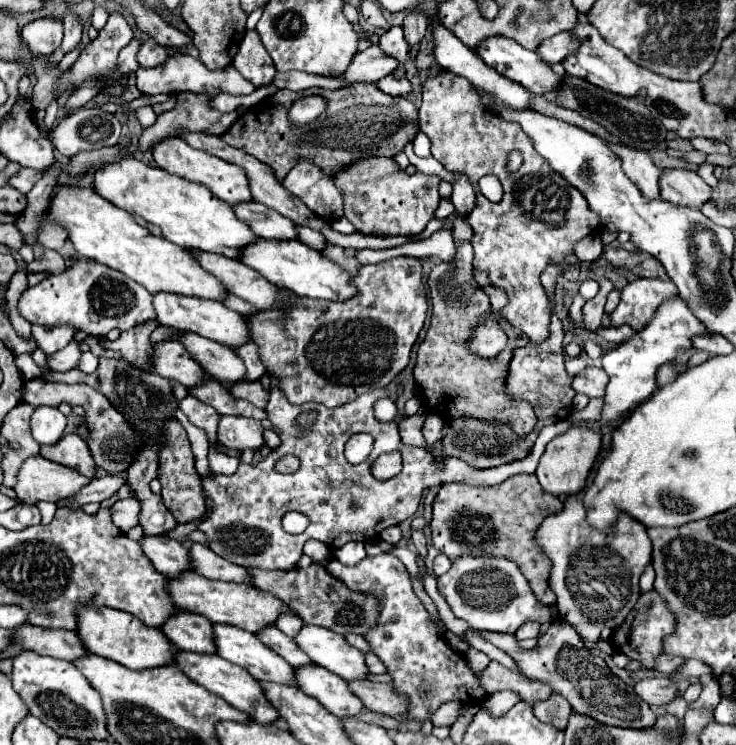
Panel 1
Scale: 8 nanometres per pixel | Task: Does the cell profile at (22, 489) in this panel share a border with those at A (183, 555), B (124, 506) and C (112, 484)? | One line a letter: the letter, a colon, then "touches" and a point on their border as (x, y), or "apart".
A: apart
B: apart
C: touches (79, 490)

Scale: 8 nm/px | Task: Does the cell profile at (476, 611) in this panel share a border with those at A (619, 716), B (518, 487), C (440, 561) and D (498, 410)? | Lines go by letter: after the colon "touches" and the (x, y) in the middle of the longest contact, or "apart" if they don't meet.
A: touches (497, 632)
B: touches (518, 568)
C: touches (446, 571)
D: apart

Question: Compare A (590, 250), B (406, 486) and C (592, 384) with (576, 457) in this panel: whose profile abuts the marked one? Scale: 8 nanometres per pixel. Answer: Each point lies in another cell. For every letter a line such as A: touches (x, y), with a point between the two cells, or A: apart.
A: apart
B: touches (547, 444)
C: apart

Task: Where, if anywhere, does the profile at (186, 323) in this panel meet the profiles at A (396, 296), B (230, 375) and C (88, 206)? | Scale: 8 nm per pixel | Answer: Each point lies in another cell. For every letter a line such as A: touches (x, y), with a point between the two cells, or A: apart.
A: touches (249, 329)
B: touches (197, 334)
C: touches (189, 295)

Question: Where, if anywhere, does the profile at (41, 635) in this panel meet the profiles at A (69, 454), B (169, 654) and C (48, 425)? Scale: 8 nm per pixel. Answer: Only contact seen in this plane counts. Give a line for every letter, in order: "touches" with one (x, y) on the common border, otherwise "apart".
A: apart
B: touches (82, 642)
C: apart

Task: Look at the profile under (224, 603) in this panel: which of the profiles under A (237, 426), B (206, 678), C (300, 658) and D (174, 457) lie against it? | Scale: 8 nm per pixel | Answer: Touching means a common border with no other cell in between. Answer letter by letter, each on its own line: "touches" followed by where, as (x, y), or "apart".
A: apart
B: apart
C: touches (265, 627)
D: apart

